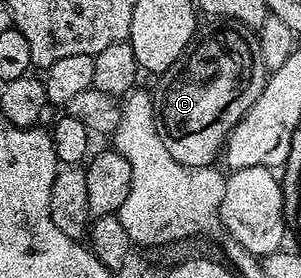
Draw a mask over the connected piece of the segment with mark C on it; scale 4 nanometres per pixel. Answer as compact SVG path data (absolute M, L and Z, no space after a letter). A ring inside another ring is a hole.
M232 19L208 21L201 26L186 49L159 76L156 91L151 92L153 109L156 114L158 133L170 156L187 167L207 167L217 162L222 148L228 142L228 135L238 125L238 121L254 105L258 93L262 93L266 82L266 72L262 65L259 38L249 28Z

